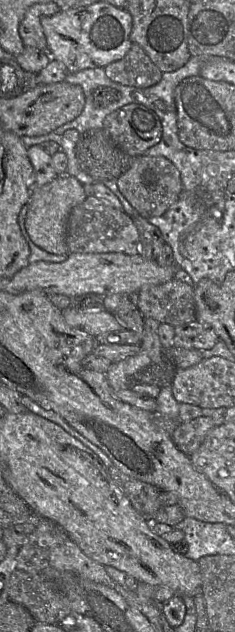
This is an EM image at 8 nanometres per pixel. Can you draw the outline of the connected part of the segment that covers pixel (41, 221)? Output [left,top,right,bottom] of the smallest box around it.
[25,174,86,255]

